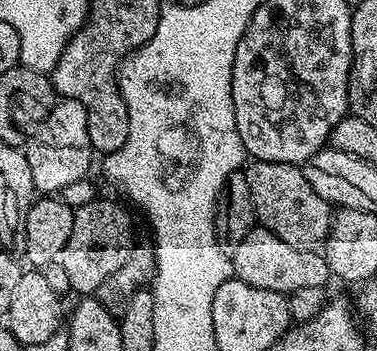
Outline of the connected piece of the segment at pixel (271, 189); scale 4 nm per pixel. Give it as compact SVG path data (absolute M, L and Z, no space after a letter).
M252 161L247 164L244 176L246 185L250 185L250 201L256 210L259 226L282 237L282 241L294 245L294 249L315 251L323 248L332 228L334 207L310 189L310 181L306 181L297 164Z

